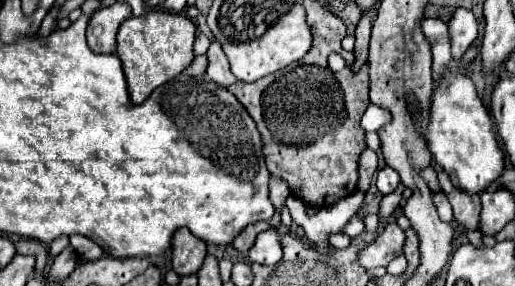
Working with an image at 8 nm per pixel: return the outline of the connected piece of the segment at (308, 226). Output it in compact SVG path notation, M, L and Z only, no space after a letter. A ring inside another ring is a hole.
M355 191L353 195L341 199L341 203L335 203L333 207L323 207L315 215L307 215L305 203L295 199L293 195L287 199L287 207L293 221L305 229L309 247L321 255L331 255L329 237L335 233L343 233L349 219L361 209L365 195L365 191Z

